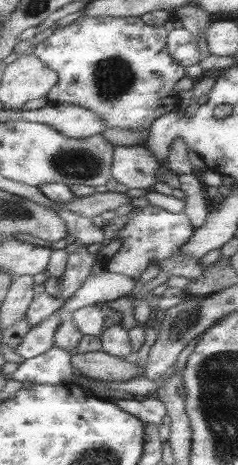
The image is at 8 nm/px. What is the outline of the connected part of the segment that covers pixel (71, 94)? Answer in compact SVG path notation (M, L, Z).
M81 16L77 18L73 24L65 26L65 28L57 29L47 40L36 42L34 54L37 59L41 60L51 71L57 74L58 80L55 86L47 93L49 103L61 103L66 105L75 105L81 108L89 109L96 116L105 122L105 127L123 129L125 131L149 131L151 124L160 116L167 114L173 110L180 111L179 94L175 91L175 84L186 76L186 68L181 67L166 49L166 40L168 31L164 27L147 25L142 22L140 17L113 18L113 16Z

